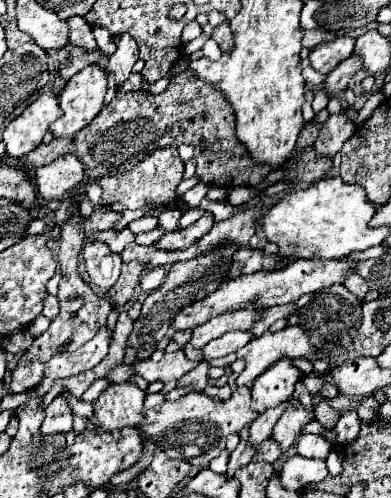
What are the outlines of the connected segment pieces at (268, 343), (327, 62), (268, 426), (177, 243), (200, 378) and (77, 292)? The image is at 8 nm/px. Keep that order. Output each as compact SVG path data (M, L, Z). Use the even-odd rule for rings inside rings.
M288 326L288 328L280 330L280 332L264 332L262 336L250 340L246 348L238 350L238 356L242 356L246 360L246 368L236 378L236 384L238 386L252 386L252 382L260 374L264 374L272 364L276 364L282 358L306 358L306 360L314 362L318 358L318 348L310 342L310 338L306 336L306 332L304 332L302 326Z
M334 38L330 42L322 42L320 46L312 48L310 66L326 76L336 68L336 64L350 58L352 52L354 52L354 38Z
M292 398L288 404L282 404L280 408L272 408L272 410L268 410L268 412L262 412L262 414L252 422L252 426L250 426L250 444L260 446L266 438L270 438L274 424L278 422L278 418L282 416L282 412L284 412L290 404L296 404L296 400Z
M206 212L198 222L194 222L192 226L188 228L182 228L182 230L176 230L176 232L166 232L160 240L154 242L154 246L158 250L186 250L190 248L196 240L200 240L206 232L210 232L214 224L214 218L210 212Z
M200 362L194 370L190 370L188 374L184 374L180 380L178 380L178 386L196 386L198 390L202 390L206 384L208 384L208 362Z
M76 212L66 226L62 228L60 234L60 252L58 252L58 262L60 262L60 272L62 272L62 280L58 286L58 302L60 302L60 314L52 320L50 328L34 338L34 342L30 344L30 348L26 350L26 354L20 358L18 366L12 372L12 382L8 386L8 394L18 394L18 392L26 392L32 386L36 386L42 380L44 368L48 364L48 360L58 354L58 352L72 352L76 348L80 348L82 344L86 344L88 340L92 340L98 330L102 326L106 326L106 318L112 310L112 304L108 304L102 296L96 296L96 292L82 280L80 272L78 272L78 264L80 264L80 252L84 248L84 240L86 236L80 232L80 212Z

